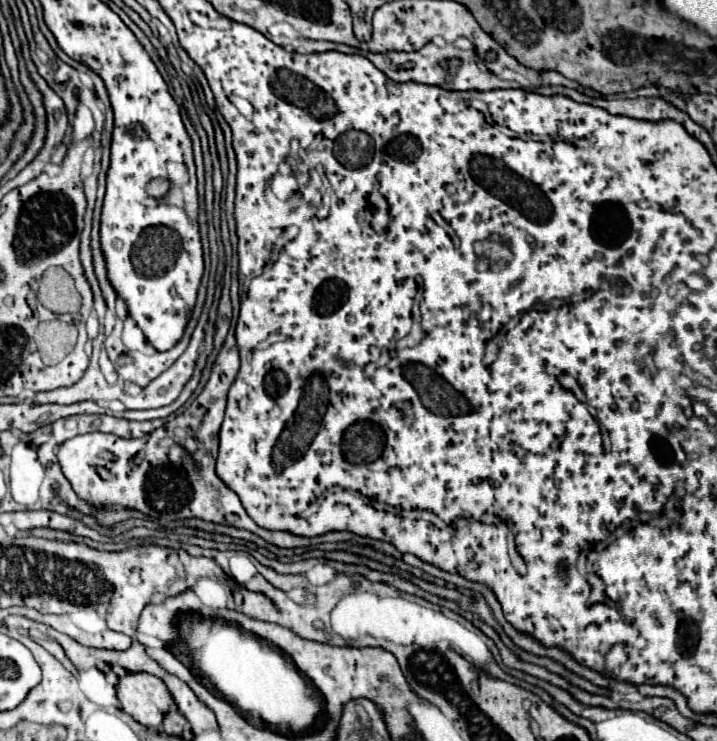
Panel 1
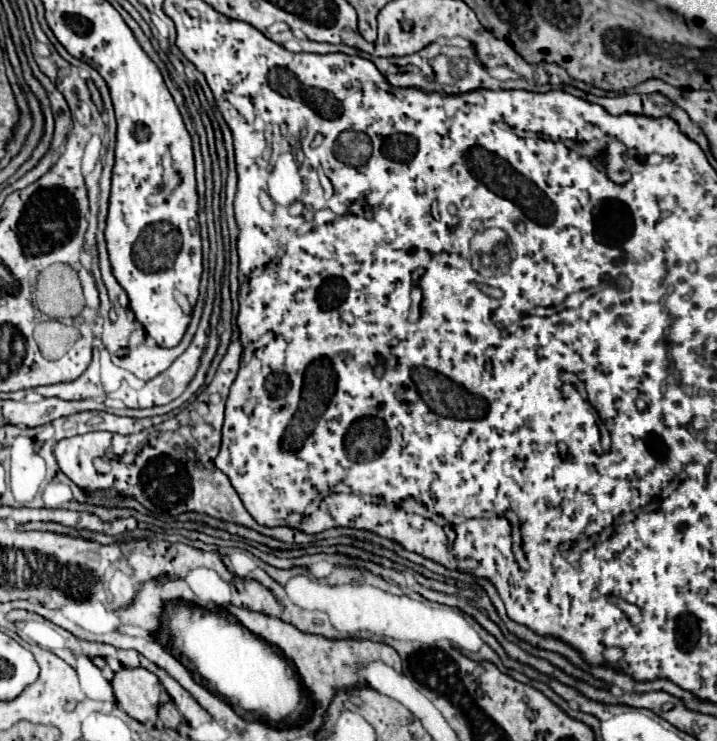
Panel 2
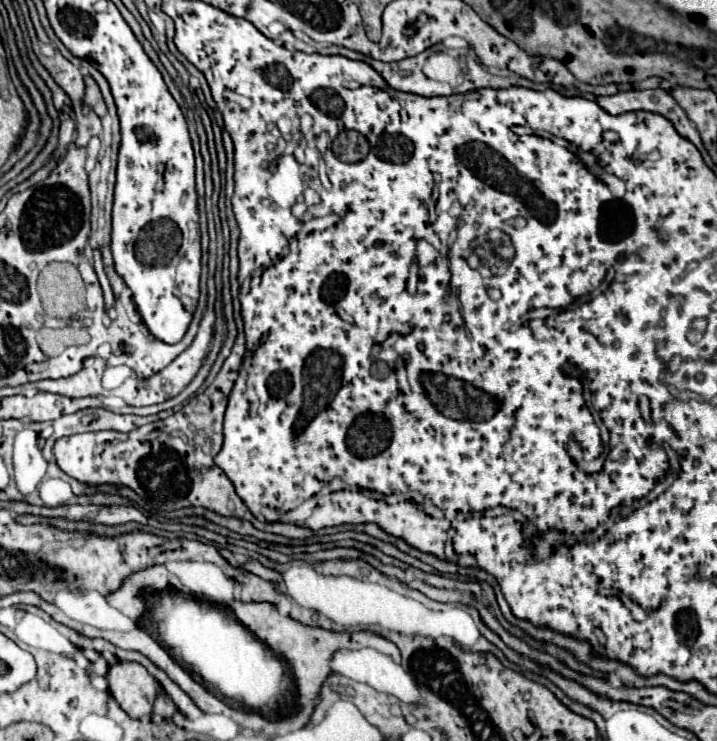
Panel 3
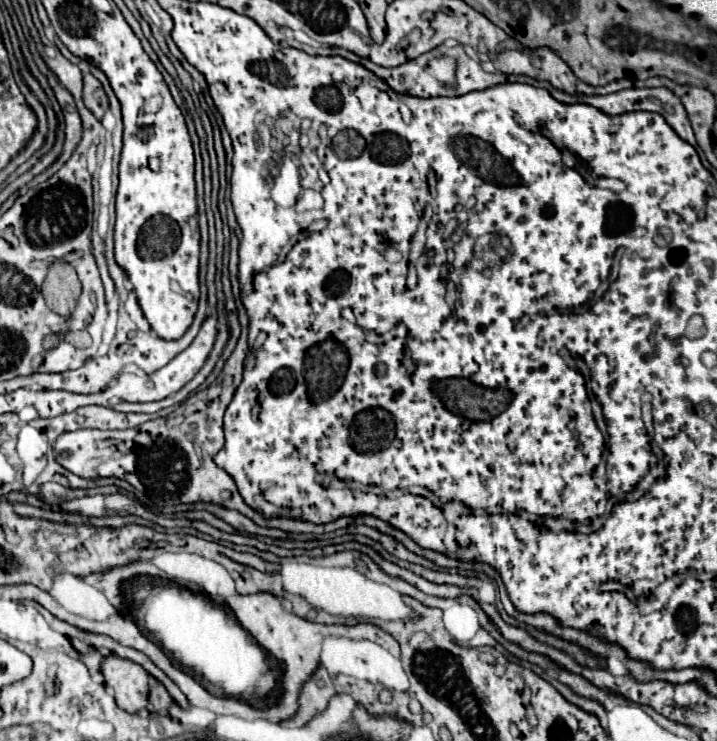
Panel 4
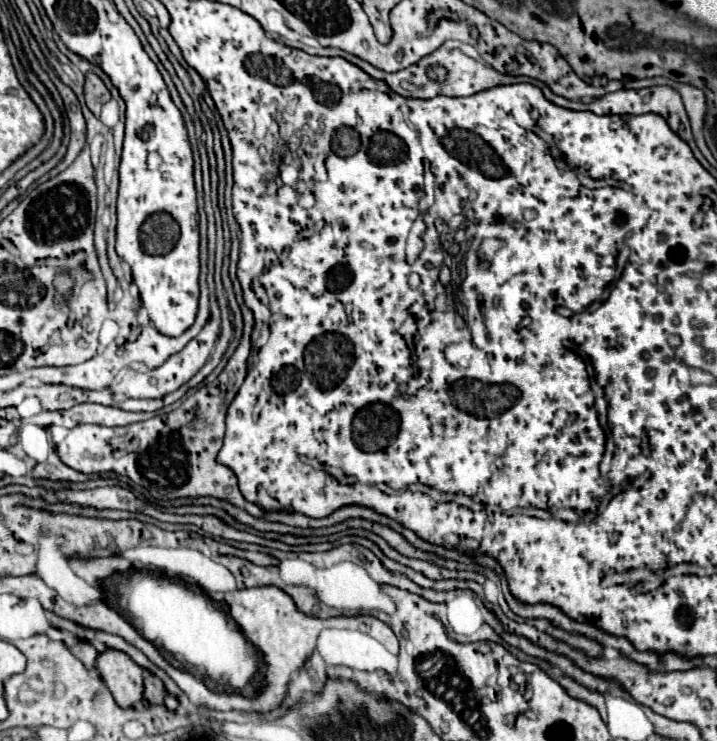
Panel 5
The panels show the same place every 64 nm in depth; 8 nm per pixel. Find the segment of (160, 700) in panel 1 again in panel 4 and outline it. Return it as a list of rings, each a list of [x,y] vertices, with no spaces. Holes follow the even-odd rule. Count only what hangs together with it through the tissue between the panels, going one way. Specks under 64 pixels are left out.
[[[110,654],[102,660],[100,672],[106,686],[114,690],[114,700],[122,710],[134,714],[148,706],[150,674],[140,664]]]

